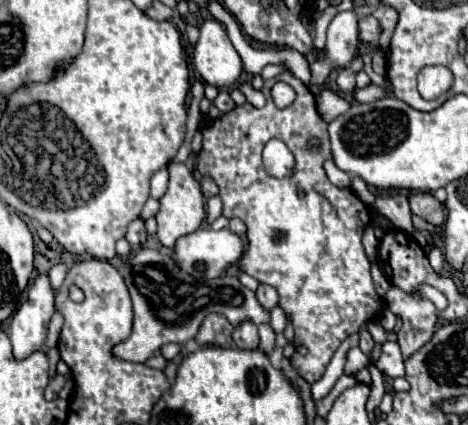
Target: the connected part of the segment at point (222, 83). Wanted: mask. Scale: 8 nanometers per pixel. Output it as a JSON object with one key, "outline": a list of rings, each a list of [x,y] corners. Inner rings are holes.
{"outline":[[[206,20],[200,26],[200,40],[194,46],[192,60],[206,84],[228,88],[240,80],[242,60],[234,50],[224,26],[216,20]]]}

